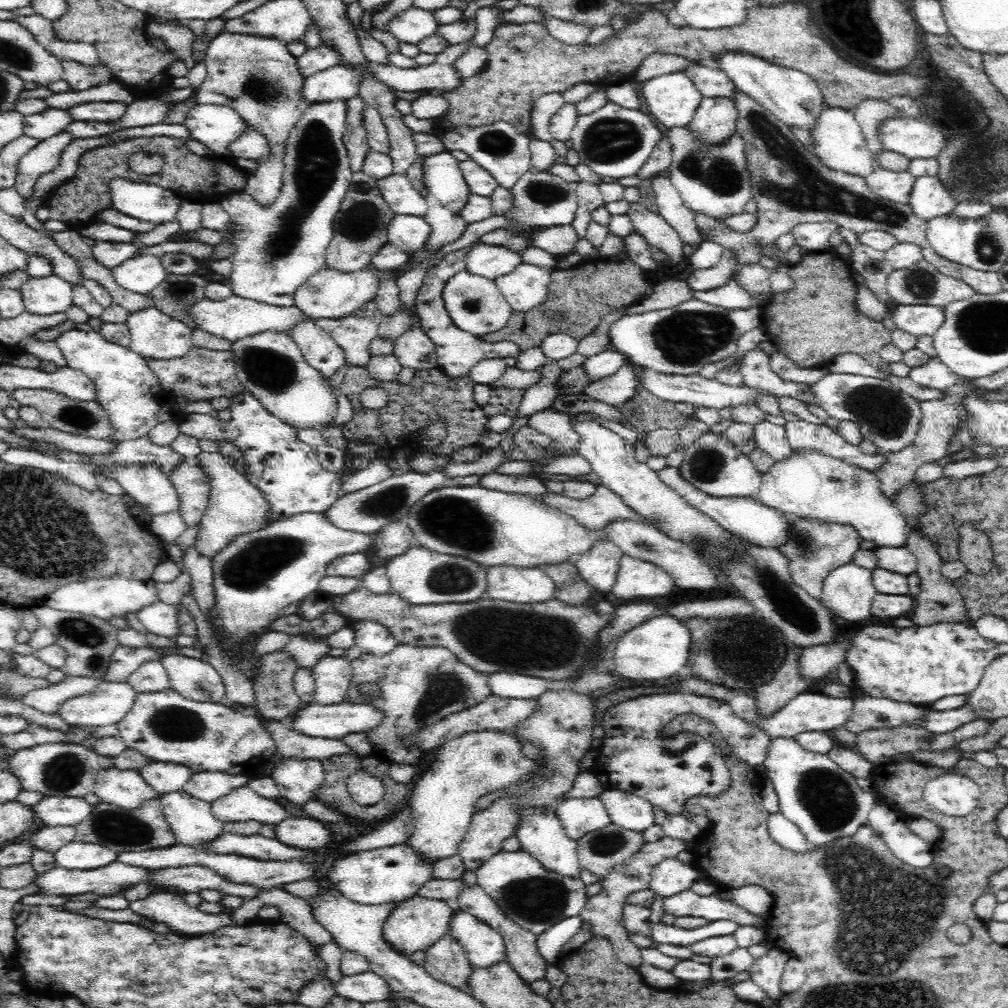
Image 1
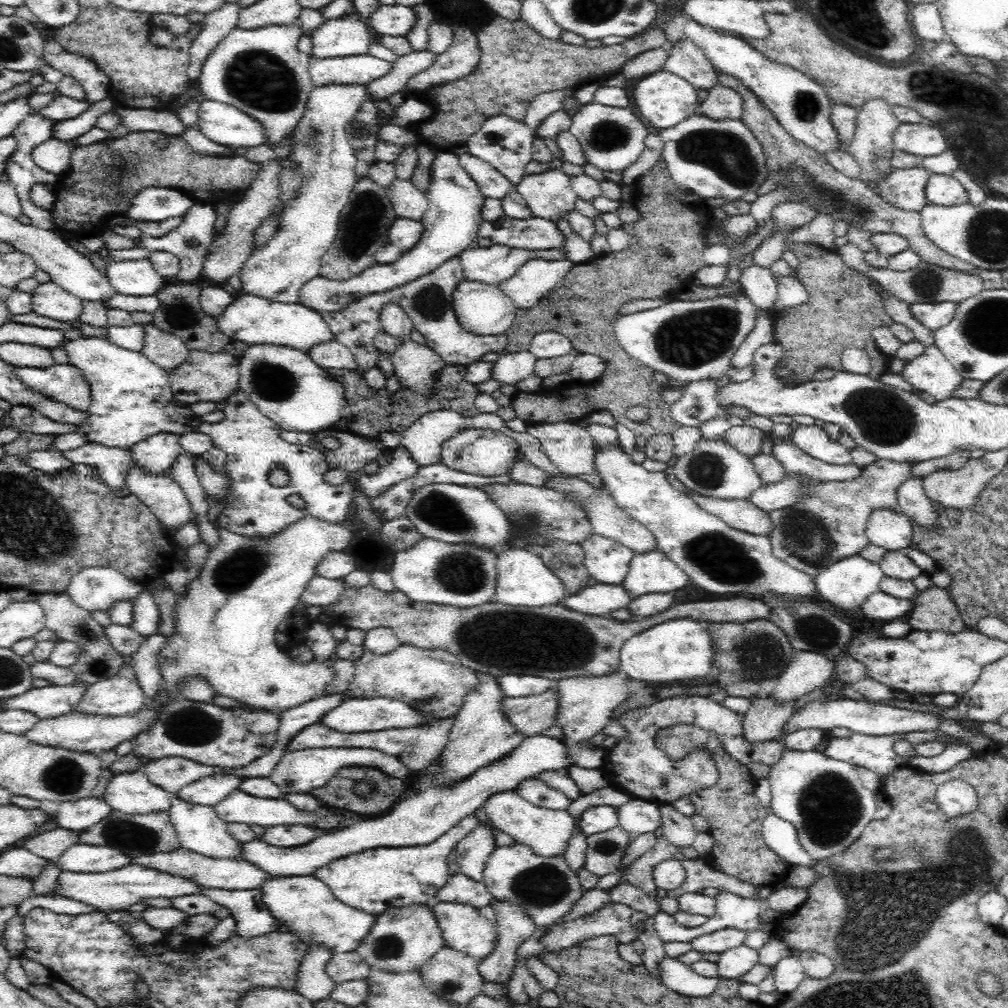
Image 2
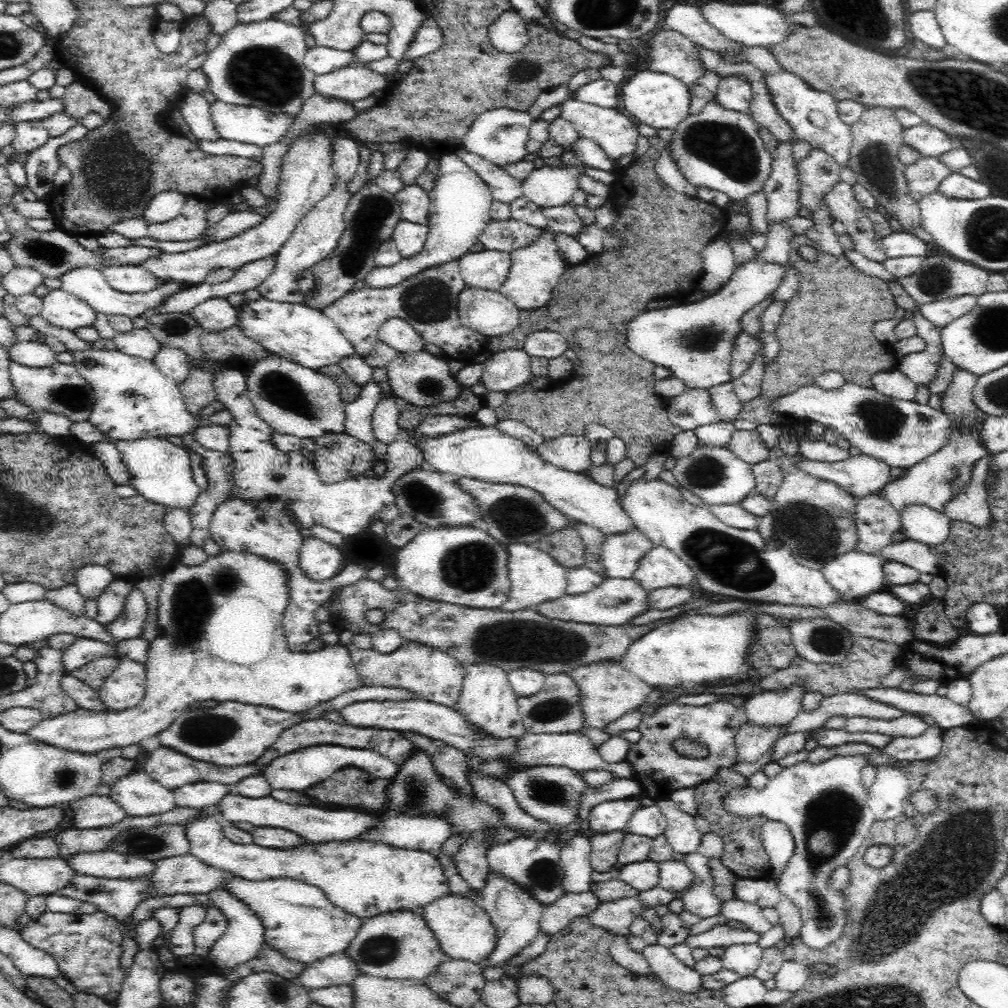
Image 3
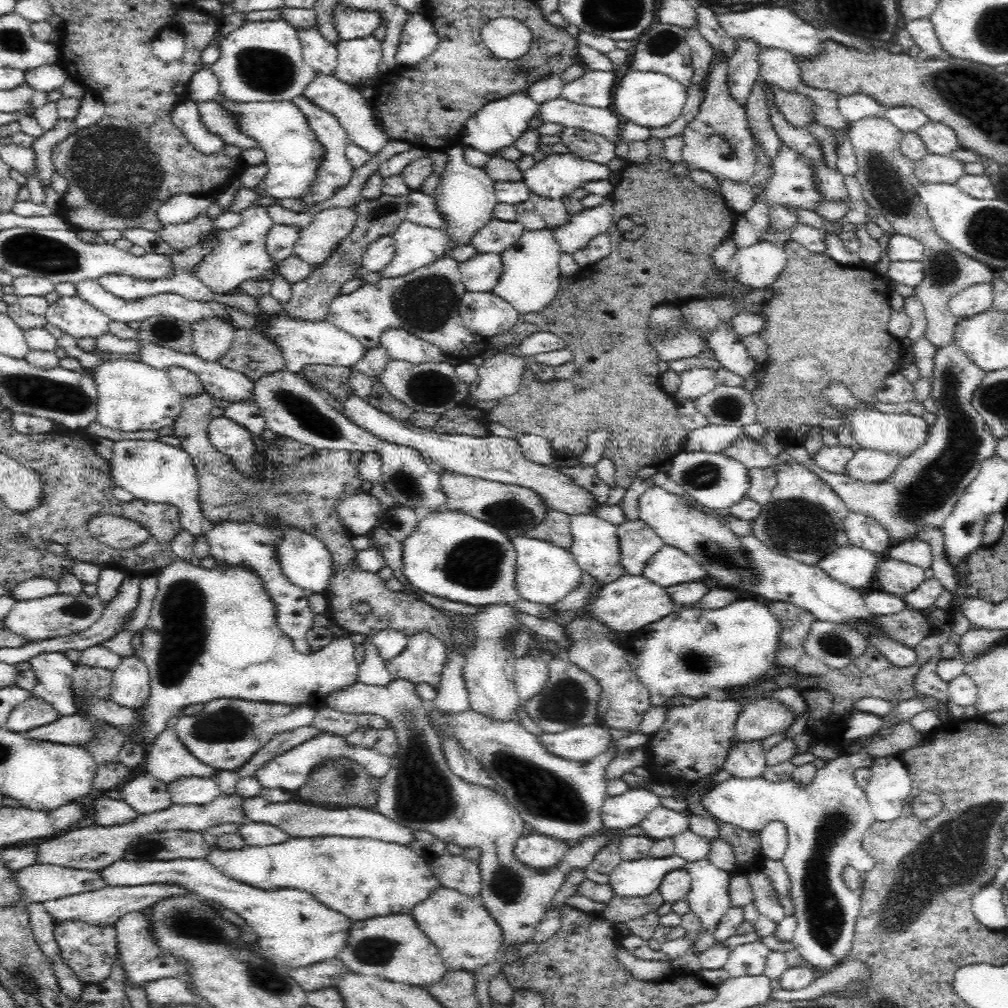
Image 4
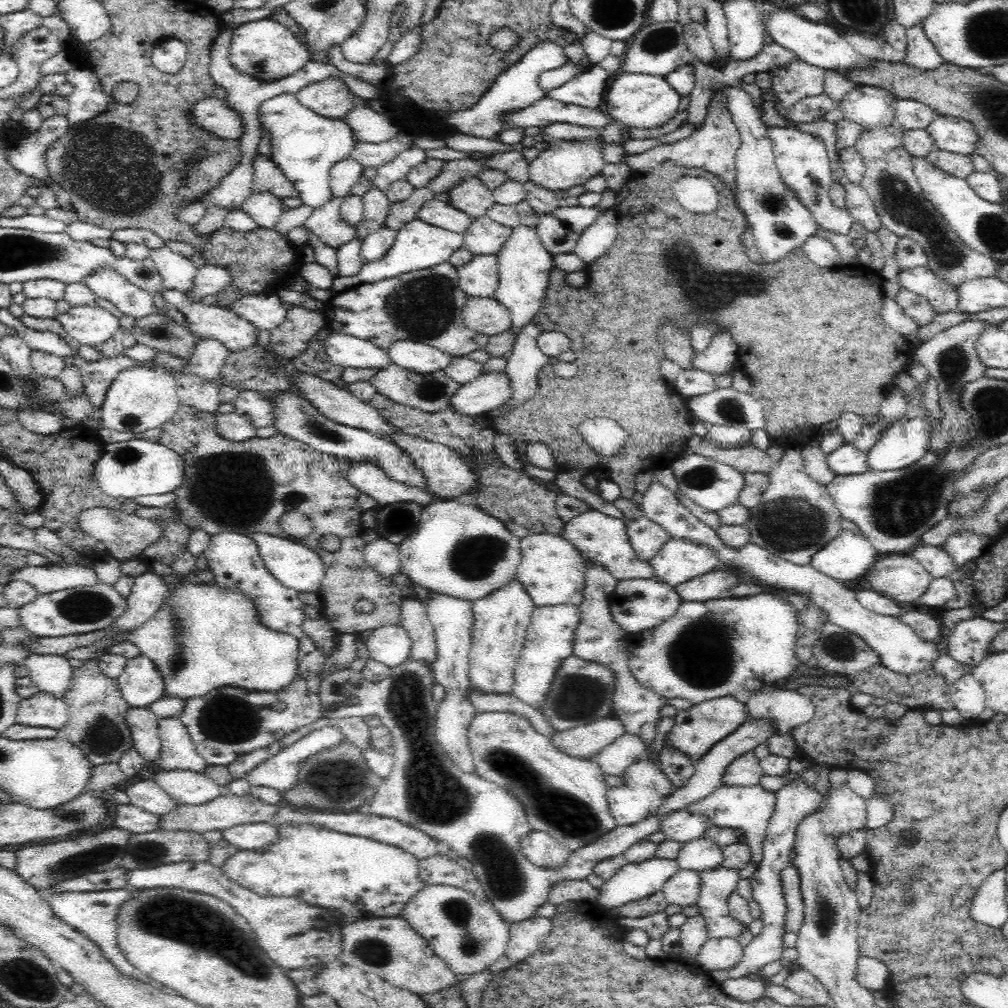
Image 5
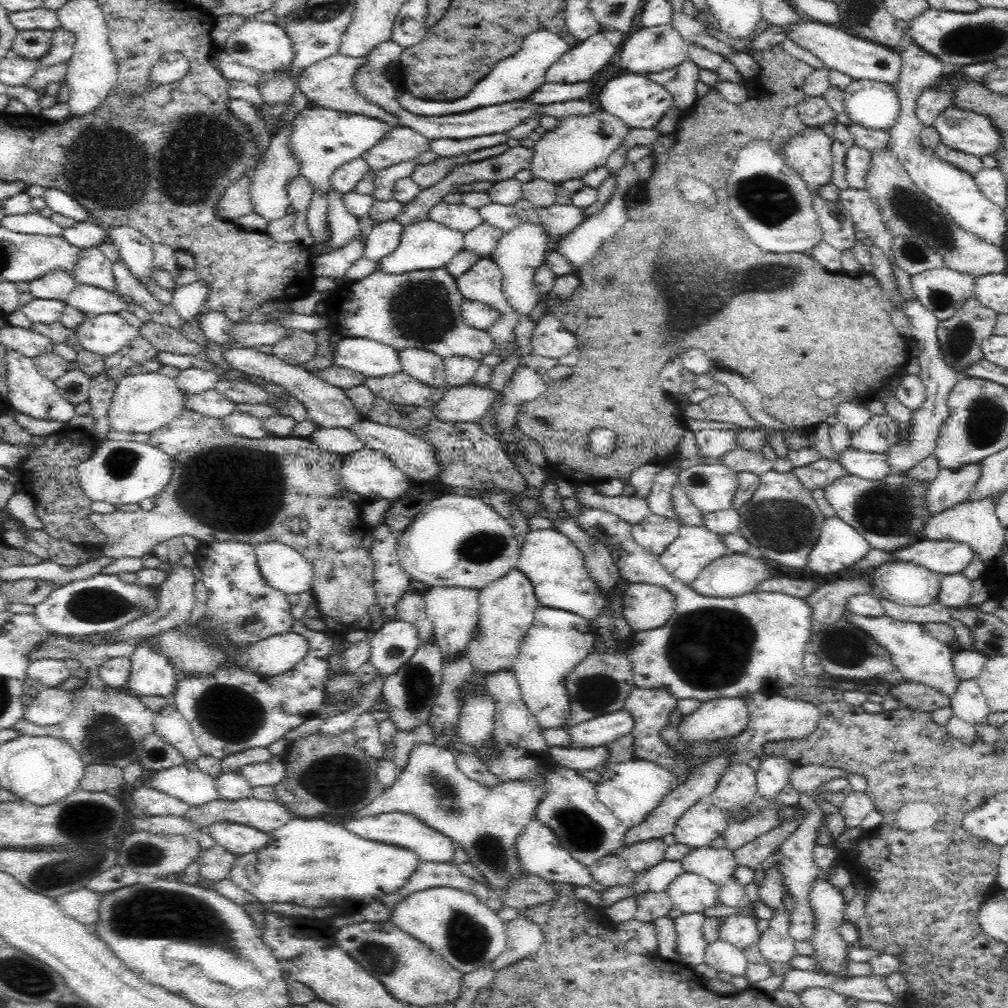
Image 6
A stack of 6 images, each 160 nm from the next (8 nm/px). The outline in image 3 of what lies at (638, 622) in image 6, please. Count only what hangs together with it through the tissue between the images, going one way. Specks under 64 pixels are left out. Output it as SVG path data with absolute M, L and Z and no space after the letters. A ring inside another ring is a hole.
M429 527L399 549L395 562L395 569L391 575L397 578L399 587L426 599L473 609L498 608L509 599L511 582L508 571L508 550L504 544L480 528ZM606 577L596 588L577 595L563 597L531 606L531 609L550 620L562 620L576 624L594 624L599 626L618 627L631 623L633 618L650 610L647 600L649 591L644 590L633 578Z

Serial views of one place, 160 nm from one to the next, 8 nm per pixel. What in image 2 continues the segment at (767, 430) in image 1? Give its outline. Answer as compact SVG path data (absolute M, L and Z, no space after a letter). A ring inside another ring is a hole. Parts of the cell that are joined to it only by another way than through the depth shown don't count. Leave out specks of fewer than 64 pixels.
M792 442L773 444L773 455L782 463L788 475L806 477L818 482L844 482L856 480L864 467L854 464L828 464L812 458Z

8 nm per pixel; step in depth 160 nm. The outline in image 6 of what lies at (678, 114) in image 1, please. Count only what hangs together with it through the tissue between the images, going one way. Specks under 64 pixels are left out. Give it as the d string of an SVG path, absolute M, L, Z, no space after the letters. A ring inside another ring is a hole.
M640 73L623 74L612 78L600 90L598 100L602 110L623 120L630 129L654 129L654 126L664 118L664 114L675 106L673 97L666 89L641 76Z

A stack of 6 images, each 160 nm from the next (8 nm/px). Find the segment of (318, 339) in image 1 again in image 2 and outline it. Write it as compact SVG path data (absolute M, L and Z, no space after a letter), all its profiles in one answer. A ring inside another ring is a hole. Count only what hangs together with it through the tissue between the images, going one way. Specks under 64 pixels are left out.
M336 340L314 345L309 350L309 355L316 364L319 364L324 369L334 368L363 372L352 351Z

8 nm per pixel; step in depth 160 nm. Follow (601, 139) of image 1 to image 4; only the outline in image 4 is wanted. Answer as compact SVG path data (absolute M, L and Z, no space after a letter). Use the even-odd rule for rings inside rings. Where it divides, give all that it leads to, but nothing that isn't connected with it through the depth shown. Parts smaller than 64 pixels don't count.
M561 96L538 106L534 122L553 122L600 134L614 143L620 120L607 108L594 108L570 102Z

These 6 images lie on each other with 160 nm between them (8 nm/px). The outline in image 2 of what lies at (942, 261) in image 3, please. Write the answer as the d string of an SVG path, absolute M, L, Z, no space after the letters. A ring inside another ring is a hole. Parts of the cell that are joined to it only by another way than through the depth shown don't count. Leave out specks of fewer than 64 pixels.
M852 243L844 244L837 248L836 253L841 259L854 270L861 272L870 279L876 280L880 286L887 288L894 294L896 299L908 303L908 305L919 303L960 303L972 296L976 296L985 289L984 281L975 274L960 272L959 270L950 270L942 268L937 264L921 262L916 268L906 272L896 272L888 268L874 268L870 266L865 259L864 253Z

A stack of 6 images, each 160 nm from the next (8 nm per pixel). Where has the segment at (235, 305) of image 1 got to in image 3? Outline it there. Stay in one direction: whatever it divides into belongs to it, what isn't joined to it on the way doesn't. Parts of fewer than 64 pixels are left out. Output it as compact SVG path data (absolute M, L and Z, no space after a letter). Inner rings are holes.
M263 297L258 301L248 301L239 309L237 324L248 338L252 337L274 355L315 371L320 367L339 364L340 359L357 354L334 321L322 311L302 303L277 303Z

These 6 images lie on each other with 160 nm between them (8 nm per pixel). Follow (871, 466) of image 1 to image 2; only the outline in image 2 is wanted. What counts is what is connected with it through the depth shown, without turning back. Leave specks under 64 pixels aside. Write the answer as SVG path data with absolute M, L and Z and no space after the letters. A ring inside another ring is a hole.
M815 424L793 425L791 440L794 446L806 454L828 464L848 464L851 462L850 450L838 441L833 441L828 434Z

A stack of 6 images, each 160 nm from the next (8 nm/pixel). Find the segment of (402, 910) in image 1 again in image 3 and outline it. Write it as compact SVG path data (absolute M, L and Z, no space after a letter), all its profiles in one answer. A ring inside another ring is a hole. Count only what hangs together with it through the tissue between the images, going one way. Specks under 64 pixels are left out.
M396 911L362 919L358 934L344 953L352 957L359 973L390 980L423 982L449 959L440 949L434 933L428 929L419 911Z

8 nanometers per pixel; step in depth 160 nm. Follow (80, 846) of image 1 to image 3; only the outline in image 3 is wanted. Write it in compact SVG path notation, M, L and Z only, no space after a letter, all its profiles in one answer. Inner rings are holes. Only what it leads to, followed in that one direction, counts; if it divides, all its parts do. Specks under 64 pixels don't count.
M112 850L78 854L67 863L78 875L110 880L143 879L150 877L155 869L153 861L136 856L124 856Z

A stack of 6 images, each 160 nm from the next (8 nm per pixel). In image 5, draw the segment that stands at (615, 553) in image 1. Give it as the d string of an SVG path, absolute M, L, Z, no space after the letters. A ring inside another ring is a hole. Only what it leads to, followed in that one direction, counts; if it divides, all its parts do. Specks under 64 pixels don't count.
M642 516L638 520L627 521L627 532L630 544L638 559L650 561L658 555L666 542L671 540L670 535L656 522Z

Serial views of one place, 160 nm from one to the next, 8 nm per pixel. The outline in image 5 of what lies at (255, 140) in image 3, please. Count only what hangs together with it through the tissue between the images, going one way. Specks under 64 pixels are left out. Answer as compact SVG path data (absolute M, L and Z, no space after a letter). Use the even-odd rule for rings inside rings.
M292 93L272 96L259 106L261 128L272 134L272 161L299 192L304 205L316 210L332 197L329 172L338 162L351 160L352 150L360 141L345 118L332 120L312 112Z

